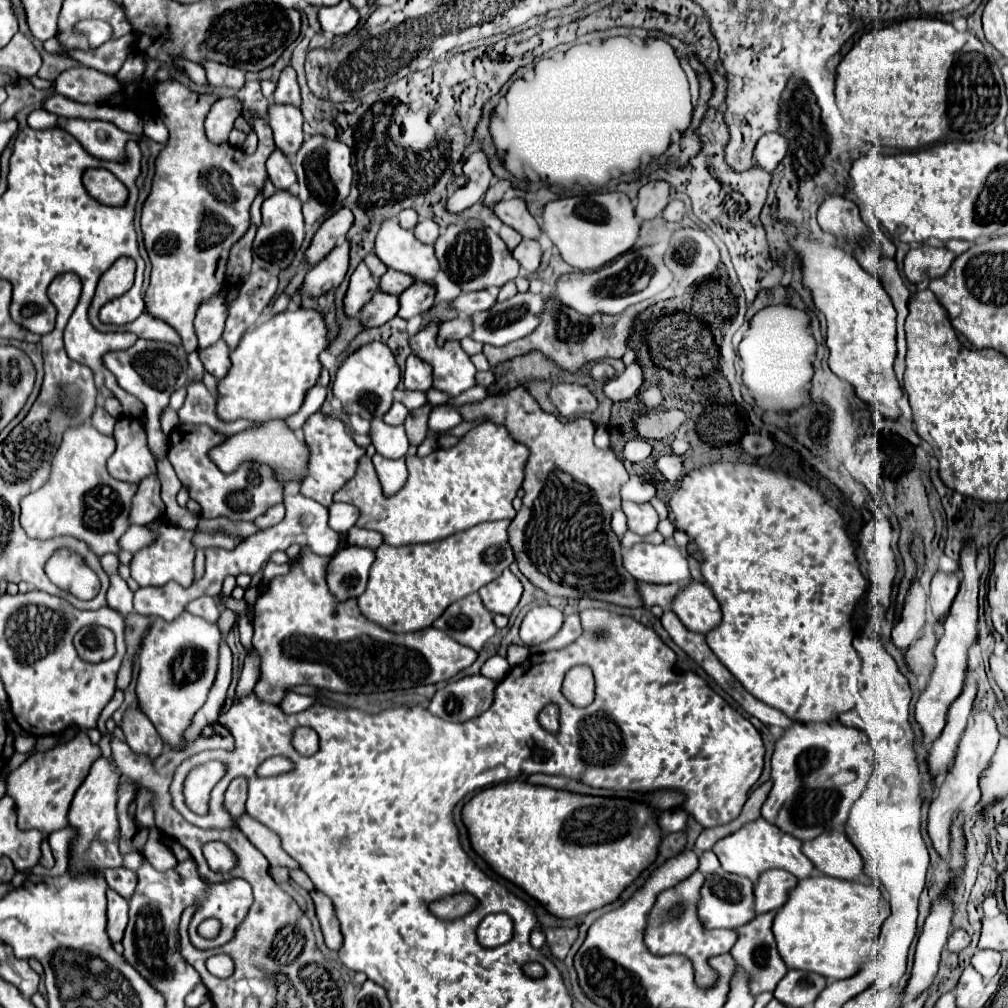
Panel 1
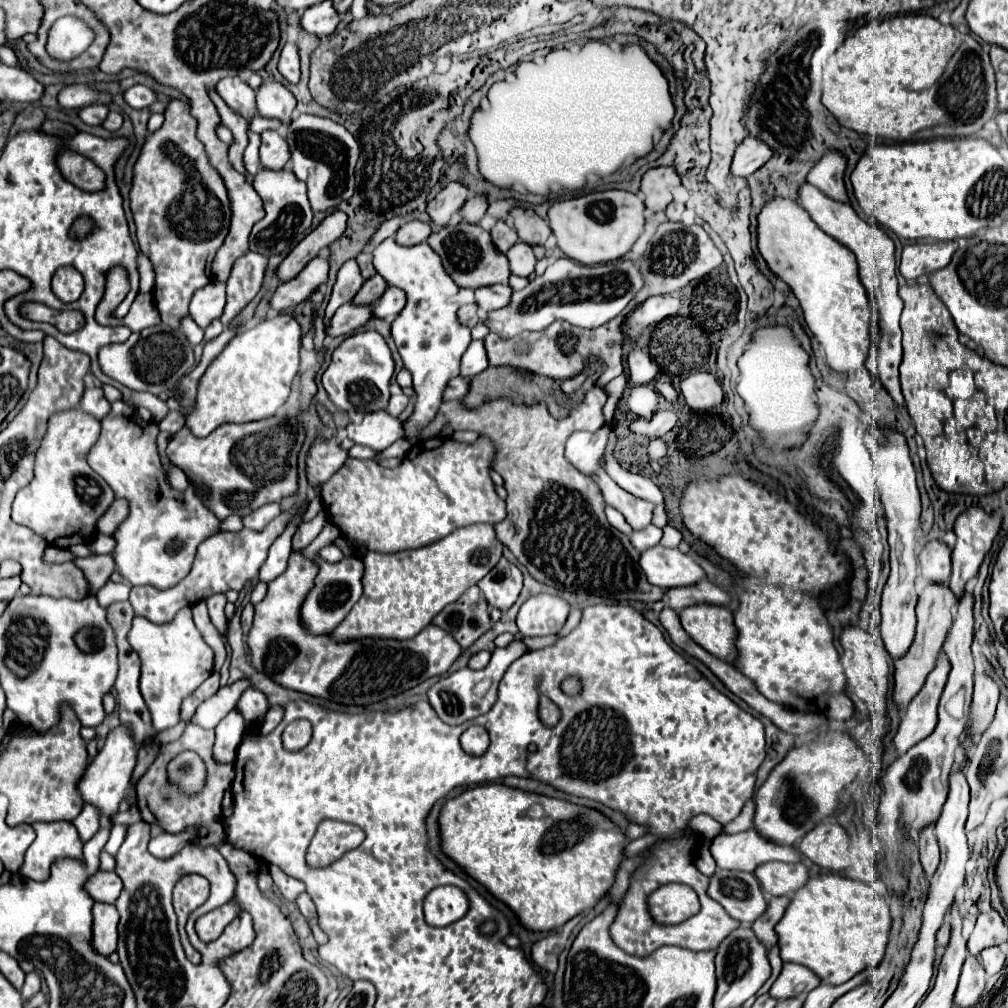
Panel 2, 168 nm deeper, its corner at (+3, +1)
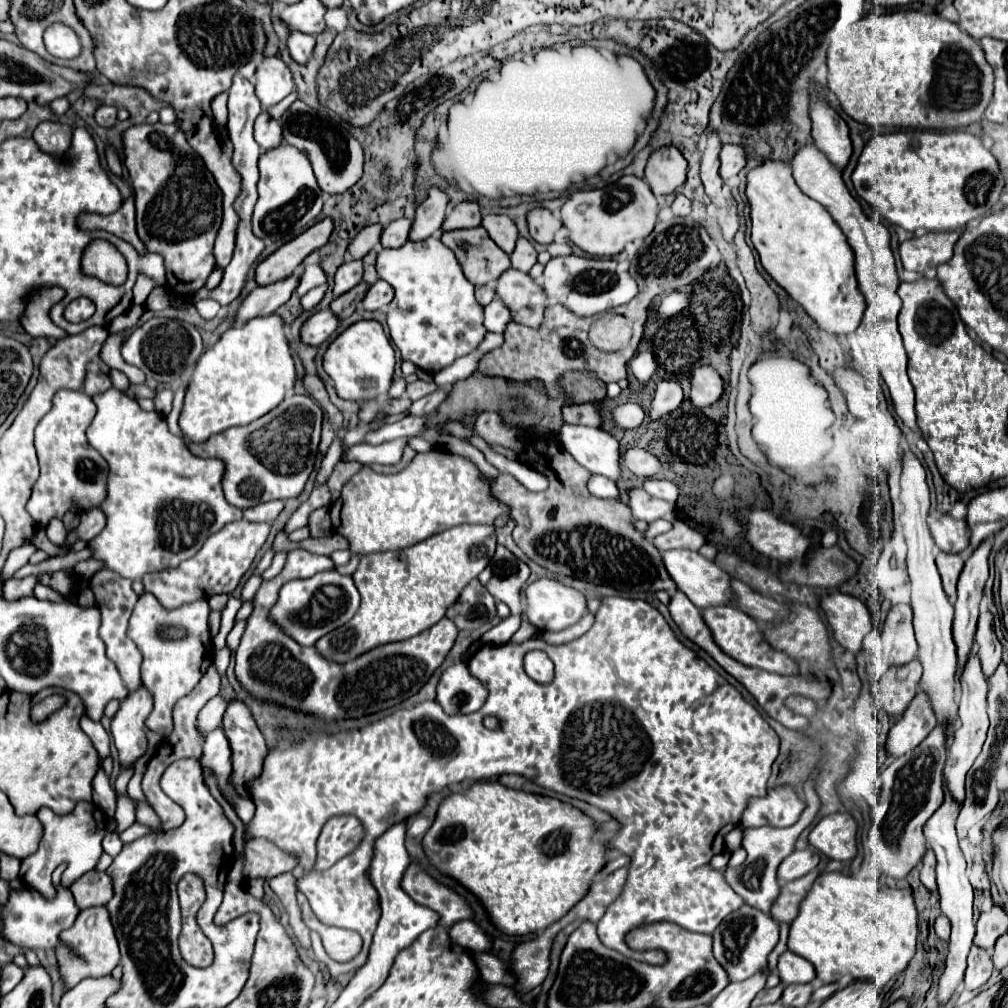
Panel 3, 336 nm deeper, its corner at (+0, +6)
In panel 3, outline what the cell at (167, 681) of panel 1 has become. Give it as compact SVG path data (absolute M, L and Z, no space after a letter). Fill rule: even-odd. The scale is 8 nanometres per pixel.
M144 593L130 617L130 629L128 637L138 645L142 651L142 683L148 687L148 691L154 695L154 709L146 719L146 727L154 733L160 733L162 737L168 737L172 733L172 709L178 699L188 695L206 669L212 665L214 657L214 645L212 645L212 635L208 631L208 601L206 599L196 599L192 603L186 603L184 607L176 609L166 609L160 607L160 601L154 599L150 593ZM166 625L176 625L184 627L188 631L186 639L180 641L168 641L158 635L158 631Z

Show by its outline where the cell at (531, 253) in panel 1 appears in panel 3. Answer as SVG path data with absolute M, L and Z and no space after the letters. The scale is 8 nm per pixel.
M520 237L518 243L516 243L514 253L510 255L510 259L512 259L512 267L518 269L518 271L528 273L528 271L532 269L532 265L536 263L536 255L538 255L536 249L534 249L524 237Z

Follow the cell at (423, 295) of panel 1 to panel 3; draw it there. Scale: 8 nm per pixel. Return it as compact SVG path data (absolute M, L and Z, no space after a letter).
M376 281L364 295L362 305L368 311L376 311L376 309L384 309L388 303L392 301L392 287L384 281Z

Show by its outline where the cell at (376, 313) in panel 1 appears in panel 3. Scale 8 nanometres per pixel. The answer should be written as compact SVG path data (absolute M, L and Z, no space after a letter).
M314 311L300 327L300 341L304 345L314 345L318 347L320 343L324 343L338 327L338 319L336 315L332 315L330 311Z

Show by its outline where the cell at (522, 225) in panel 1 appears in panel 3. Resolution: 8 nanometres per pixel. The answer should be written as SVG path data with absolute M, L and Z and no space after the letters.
M536 207L528 213L528 229L534 241L540 245L550 245L554 241L556 231L562 227L562 221L556 219L548 209Z

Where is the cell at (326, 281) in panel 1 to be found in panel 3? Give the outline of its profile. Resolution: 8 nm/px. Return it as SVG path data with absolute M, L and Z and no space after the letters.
M298 269L296 275L284 279L284 281L278 281L278 283L272 283L268 287L256 287L252 289L240 309L236 311L236 317L234 321L250 321L254 317L262 317L262 315L272 315L280 305L284 305L290 295L296 291L298 287L298 275L300 275L302 269Z

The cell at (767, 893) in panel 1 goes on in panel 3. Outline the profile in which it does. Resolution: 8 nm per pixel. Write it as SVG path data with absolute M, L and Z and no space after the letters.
M812 849L794 851L792 855L788 855L782 861L782 865L778 869L778 879L780 879L780 883L794 881L798 877L804 877L812 869L816 869L818 863L820 863L820 853L818 851L812 851Z

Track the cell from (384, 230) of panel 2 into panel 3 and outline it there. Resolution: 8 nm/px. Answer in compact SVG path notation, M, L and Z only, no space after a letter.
M368 225L364 227L348 245L348 259L362 259L368 251L380 247L380 225Z

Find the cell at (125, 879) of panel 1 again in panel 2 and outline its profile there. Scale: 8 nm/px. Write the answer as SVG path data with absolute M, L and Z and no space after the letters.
M99 870L91 876L91 880L87 880L85 890L91 894L91 898L95 902L107 902L107 904L115 904L117 896L121 894L121 878L115 872L105 872Z

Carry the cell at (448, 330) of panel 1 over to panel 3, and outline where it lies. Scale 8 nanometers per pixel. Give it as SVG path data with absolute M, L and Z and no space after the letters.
M482 285L476 289L476 299L480 301L480 305L488 305L494 299L494 295L496 295L496 291L492 285Z

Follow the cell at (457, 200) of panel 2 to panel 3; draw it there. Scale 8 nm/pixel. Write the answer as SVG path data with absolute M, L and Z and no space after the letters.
M430 189L428 199L416 207L416 215L410 227L410 241L424 241L430 235L438 235L448 209L448 195L440 189Z

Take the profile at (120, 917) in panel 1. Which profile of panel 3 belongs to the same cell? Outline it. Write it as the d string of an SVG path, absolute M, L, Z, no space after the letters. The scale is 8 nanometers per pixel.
M90 907L80 911L74 925L60 933L60 945L56 947L56 961L64 989L76 987L86 977L106 977L112 973L112 969L120 963L120 949L106 907Z

